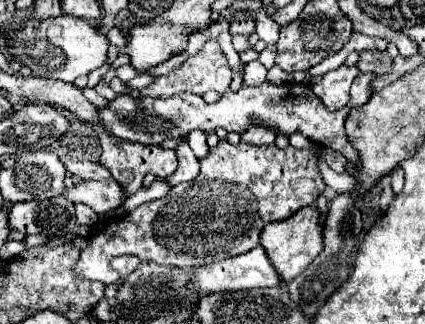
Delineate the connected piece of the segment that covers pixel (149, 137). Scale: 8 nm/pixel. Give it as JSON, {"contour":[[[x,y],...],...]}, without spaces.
{"contour":[[[360,73],[356,81],[352,83],[352,93],[350,101],[346,107],[338,111],[328,111],[324,103],[312,93],[308,85],[270,85],[264,83],[260,87],[248,87],[240,91],[226,91],[220,101],[208,105],[202,101],[202,97],[192,95],[192,93],[180,93],[176,97],[168,99],[148,99],[148,97],[138,97],[132,99],[128,95],[118,95],[114,101],[108,103],[106,109],[100,111],[100,119],[104,121],[106,129],[124,139],[124,141],[138,141],[142,145],[158,145],[160,141],[168,137],[186,137],[192,129],[202,129],[202,131],[214,131],[218,127],[224,127],[226,131],[236,131],[244,133],[244,129],[250,127],[250,115],[256,115],[262,125],[272,127],[276,133],[292,135],[294,131],[314,139],[322,147],[332,147],[340,151],[350,163],[356,165],[356,151],[346,139],[344,133],[344,121],[348,117],[348,111],[352,107],[360,107],[370,99],[370,81],[372,75]]]}

